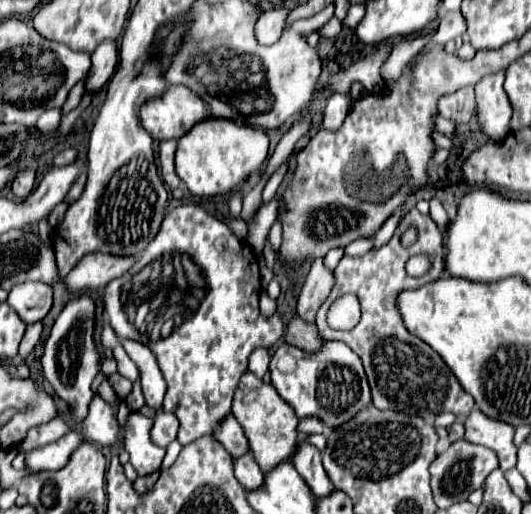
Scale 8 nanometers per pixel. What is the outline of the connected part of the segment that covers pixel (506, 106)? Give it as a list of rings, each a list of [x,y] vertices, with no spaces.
[[[505,69],[493,75],[485,75],[475,85],[481,129],[495,143],[505,139],[511,121],[511,103],[503,89],[503,81],[505,81]]]

